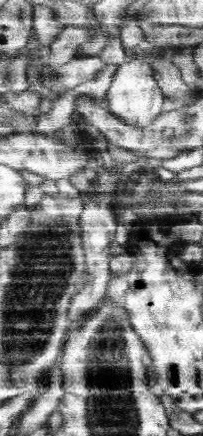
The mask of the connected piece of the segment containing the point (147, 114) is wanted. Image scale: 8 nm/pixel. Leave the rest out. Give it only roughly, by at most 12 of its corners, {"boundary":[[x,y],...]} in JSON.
{"boundary":[[129,60],[111,76],[112,116],[143,129],[165,112],[153,71]]}

